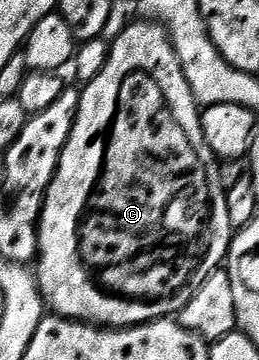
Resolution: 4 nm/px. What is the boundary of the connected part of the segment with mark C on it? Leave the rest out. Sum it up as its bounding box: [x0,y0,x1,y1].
[36,19,232,329]

